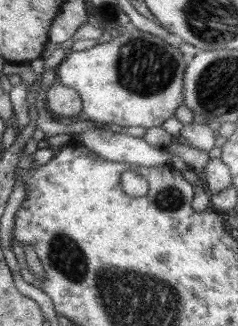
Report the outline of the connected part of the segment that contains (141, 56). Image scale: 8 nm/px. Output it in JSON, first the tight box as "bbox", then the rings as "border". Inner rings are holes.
{"bbox":[57,29,191,129],"border":[[[133,29],[133,33],[124,30],[111,41],[98,43],[91,49],[67,51],[67,56],[57,67],[57,80],[65,87],[72,87],[78,91],[82,99],[83,113],[98,126],[116,123],[126,128],[134,125],[149,129],[161,126],[166,119],[174,115],[180,105],[184,104],[184,72],[190,59],[191,57],[185,56],[179,48],[156,35],[137,29]]]}

